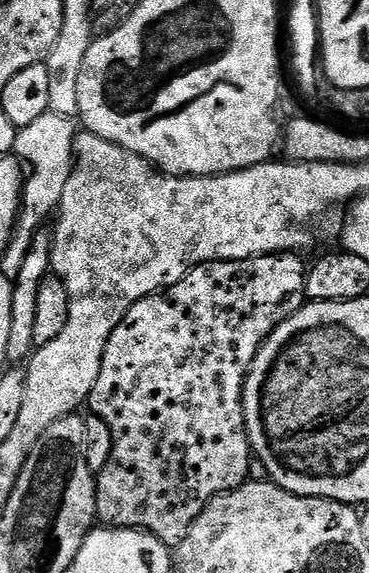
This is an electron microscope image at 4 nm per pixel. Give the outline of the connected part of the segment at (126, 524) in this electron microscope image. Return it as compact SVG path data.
M288 251L250 257L244 261L210 261L198 265L196 269L188 271L176 285L138 301L127 312L117 331L109 335L109 343L105 343L105 355L101 359L101 371L97 375L97 383L93 383L89 398L90 412L102 419L113 435L113 451L109 455L109 463L105 463L95 483L95 516L100 526L108 529L141 529L144 533L153 534L164 545L174 547L214 497L247 484L252 476L253 454L243 419L243 384L247 378L247 368L253 363L265 338L307 301L305 279L308 266L305 261L303 265L299 257L302 256L298 252Z

